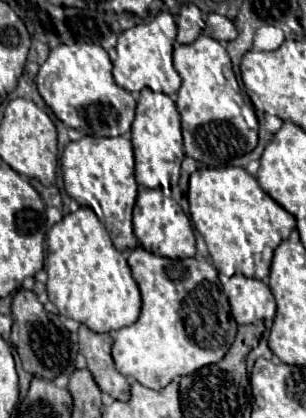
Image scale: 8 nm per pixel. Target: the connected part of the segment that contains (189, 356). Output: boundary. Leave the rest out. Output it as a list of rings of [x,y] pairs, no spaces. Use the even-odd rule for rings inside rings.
[[[141,246],[129,252],[127,262],[131,270],[135,270],[133,278],[139,284],[143,306],[141,306],[141,316],[137,318],[135,324],[117,330],[113,342],[115,368],[123,376],[133,376],[137,382],[141,382],[151,390],[161,390],[179,376],[193,374],[195,370],[207,364],[219,362],[233,344],[233,338],[237,334],[237,322],[231,318],[229,302],[221,290],[221,282],[217,278],[217,270],[213,268],[213,264],[207,260],[199,262],[197,258],[175,260],[175,280],[173,280],[167,272],[167,258],[145,252],[145,248]]]

